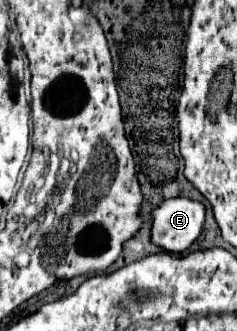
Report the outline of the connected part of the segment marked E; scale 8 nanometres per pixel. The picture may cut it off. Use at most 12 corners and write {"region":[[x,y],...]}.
{"region":[[186,197],[152,209],[152,243],[186,251],[204,225],[204,205]]}

